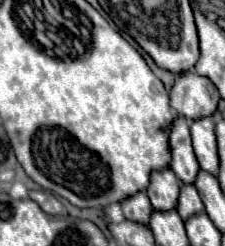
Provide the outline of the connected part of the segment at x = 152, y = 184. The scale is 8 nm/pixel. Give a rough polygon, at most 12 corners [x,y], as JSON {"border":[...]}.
{"border":[[171,167],[153,171],[147,187],[159,211],[177,207],[179,179]]}

